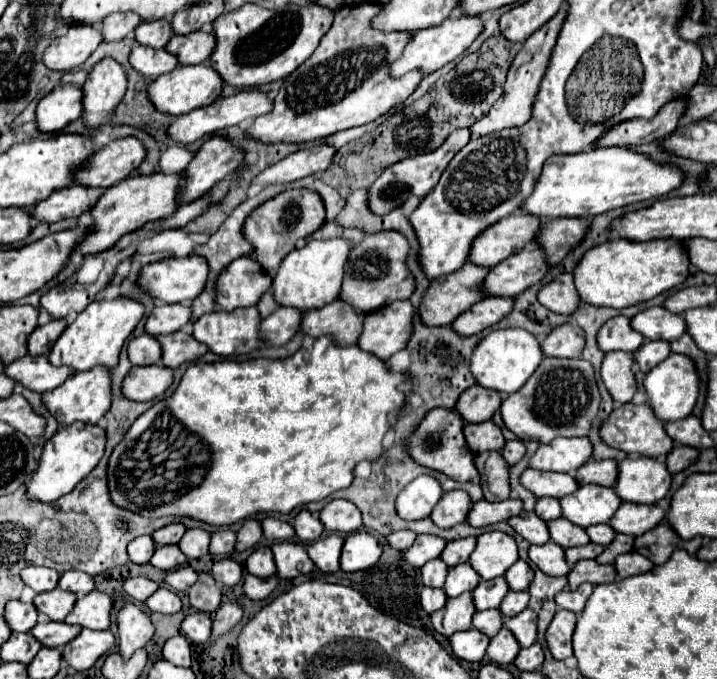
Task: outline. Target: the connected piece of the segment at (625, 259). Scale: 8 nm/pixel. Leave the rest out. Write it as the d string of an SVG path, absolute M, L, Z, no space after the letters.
M618 238L598 244L582 256L574 270L574 284L582 302L586 304L624 308L650 300L662 292L680 286L688 278L688 274L690 274L688 248L684 248L682 240L660 238L636 242Z

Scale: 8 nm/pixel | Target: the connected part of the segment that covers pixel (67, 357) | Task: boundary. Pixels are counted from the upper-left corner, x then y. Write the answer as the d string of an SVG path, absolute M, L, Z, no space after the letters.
M116 296L112 300L92 302L86 306L86 310L82 310L76 316L76 320L72 324L66 326L64 334L52 346L48 360L52 360L56 366L66 364L74 372L90 370L96 364L114 368L118 364L120 348L124 346L124 342L128 340L128 336L132 334L136 324L142 320L142 316L144 316L142 302L128 298L128 296Z

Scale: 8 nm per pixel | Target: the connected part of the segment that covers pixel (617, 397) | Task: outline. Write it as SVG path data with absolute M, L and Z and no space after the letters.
M608 352L602 362L602 380L612 394L614 402L630 402L638 390L634 376L634 354L632 352Z

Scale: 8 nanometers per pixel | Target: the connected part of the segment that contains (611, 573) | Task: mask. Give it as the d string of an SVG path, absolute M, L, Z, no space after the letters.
M580 560L568 574L568 584L570 590L576 590L582 582L592 582L596 584L608 584L616 580L616 568L614 566L602 566L596 560Z

